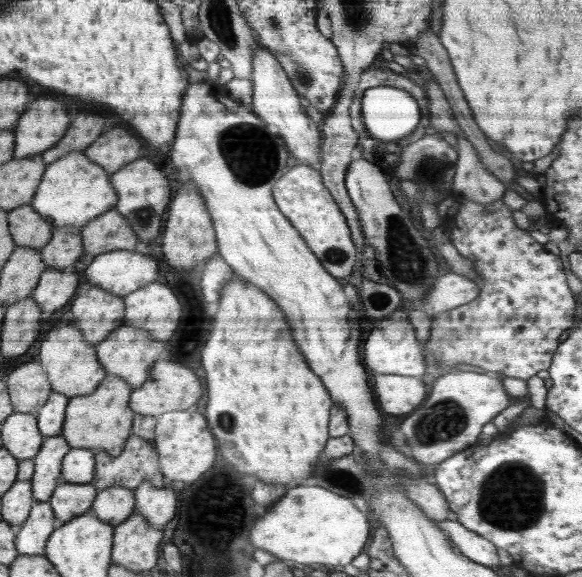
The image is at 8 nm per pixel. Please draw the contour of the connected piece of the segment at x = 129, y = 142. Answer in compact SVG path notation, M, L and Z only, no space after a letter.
M126 126L110 128L84 150L90 159L106 169L108 176L138 158L142 142Z

